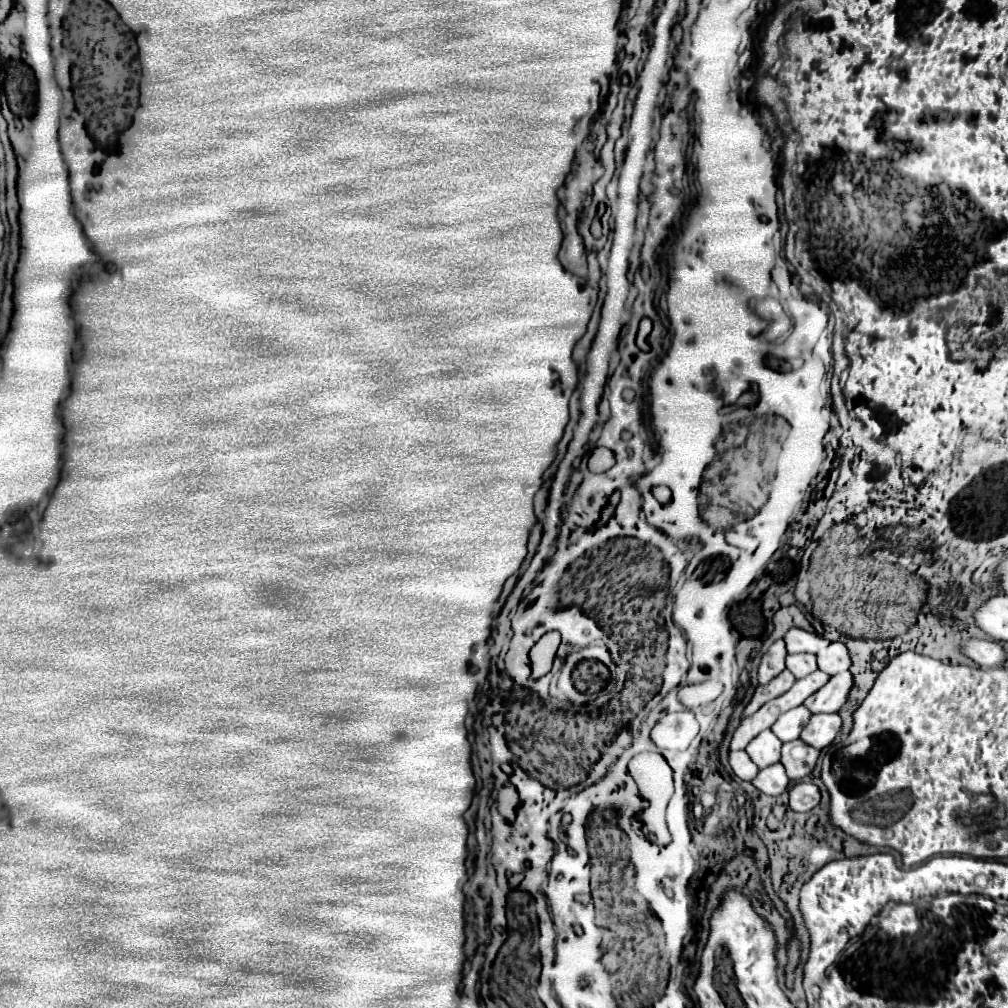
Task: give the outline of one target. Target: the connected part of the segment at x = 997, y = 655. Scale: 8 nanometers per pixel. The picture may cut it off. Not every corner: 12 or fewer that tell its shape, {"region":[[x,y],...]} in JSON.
{"region":[[966,639],[960,643],[982,669],[1002,667],[1006,651],[996,641]]}

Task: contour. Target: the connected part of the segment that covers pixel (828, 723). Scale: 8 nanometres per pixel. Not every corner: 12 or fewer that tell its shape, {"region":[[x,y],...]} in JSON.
{"region":[[812,715],[800,737],[816,749],[824,749],[842,729],[842,717]]}

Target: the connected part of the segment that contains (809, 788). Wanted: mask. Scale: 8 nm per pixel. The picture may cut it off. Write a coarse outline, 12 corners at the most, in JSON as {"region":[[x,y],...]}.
{"region":[[814,783],[790,787],[790,807],[812,811],[820,803],[820,787]]}

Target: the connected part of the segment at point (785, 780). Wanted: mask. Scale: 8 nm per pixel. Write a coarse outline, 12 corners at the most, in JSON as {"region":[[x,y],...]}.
{"region":[[784,765],[762,769],[752,783],[758,791],[778,797],[788,791]]}

